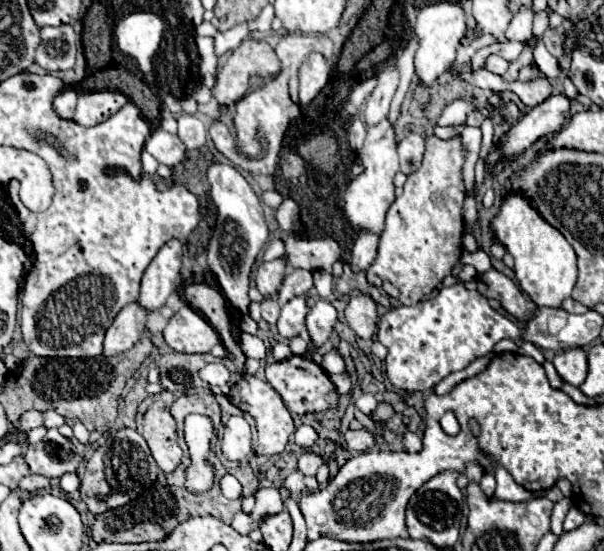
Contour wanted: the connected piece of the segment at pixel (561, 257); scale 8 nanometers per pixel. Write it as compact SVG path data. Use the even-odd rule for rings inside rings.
M505 195L491 227L513 255L517 283L531 301L539 307L561 307L577 283L577 257L567 239L551 227L523 195Z

